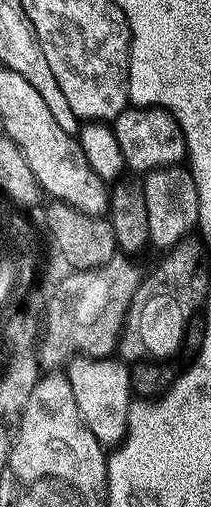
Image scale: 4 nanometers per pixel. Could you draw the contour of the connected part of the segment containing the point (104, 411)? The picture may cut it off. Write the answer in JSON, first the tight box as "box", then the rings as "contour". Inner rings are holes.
{"box":[64,356,132,448],"contour":[[[85,356],[70,359],[64,370],[68,384],[72,384],[72,396],[76,396],[76,408],[80,408],[80,416],[84,424],[101,442],[103,447],[113,448],[126,437],[128,412],[132,401],[130,389],[130,366],[114,356],[97,360]]]}

